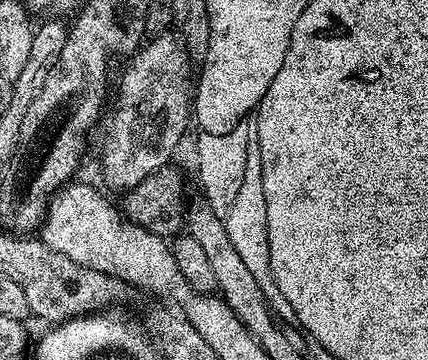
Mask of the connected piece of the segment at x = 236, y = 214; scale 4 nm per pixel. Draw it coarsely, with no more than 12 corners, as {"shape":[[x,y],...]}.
{"shape":[[251,145],[241,189],[225,216],[249,273],[278,315],[291,306],[269,265],[261,157]]}

